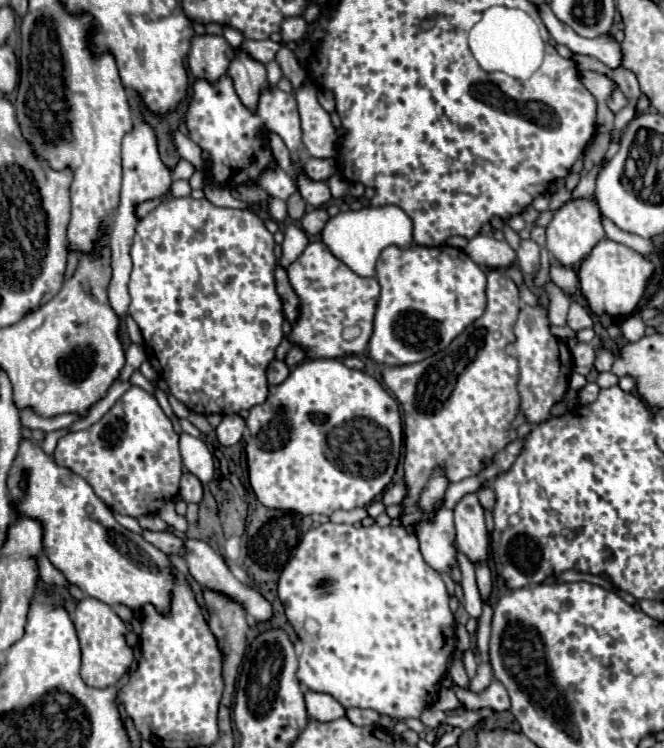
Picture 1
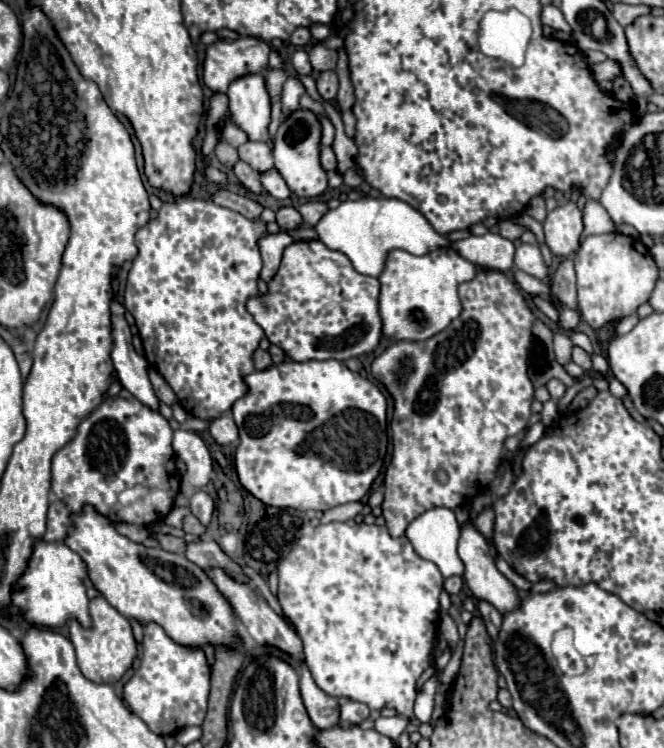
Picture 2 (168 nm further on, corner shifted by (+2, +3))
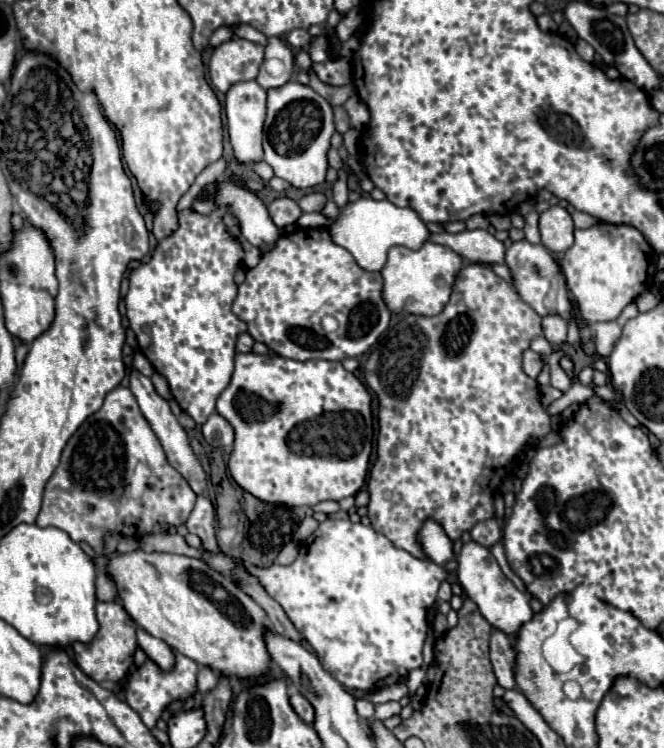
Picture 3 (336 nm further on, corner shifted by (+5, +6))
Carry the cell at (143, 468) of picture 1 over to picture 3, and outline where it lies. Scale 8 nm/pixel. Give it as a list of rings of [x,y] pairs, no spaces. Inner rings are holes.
[[[115,387],[107,393],[103,407],[87,417],[67,441],[61,463],[47,481],[37,525],[57,527],[75,543],[87,543],[99,553],[105,531],[135,535],[137,539],[151,531],[167,531],[169,525],[177,527],[185,523],[193,505],[193,489],[167,463],[165,451],[147,419],[143,419],[135,397],[127,387]],[[123,477],[128,479],[121,495],[119,487],[125,481]]]

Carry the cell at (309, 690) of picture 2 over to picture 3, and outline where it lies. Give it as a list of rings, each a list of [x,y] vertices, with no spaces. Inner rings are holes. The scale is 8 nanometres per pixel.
[[[293,691],[289,701],[291,701],[295,713],[297,713],[305,723],[313,725],[313,721],[315,721],[315,709],[313,709],[313,705],[311,705],[311,703],[309,703],[309,701],[299,693],[299,691]]]

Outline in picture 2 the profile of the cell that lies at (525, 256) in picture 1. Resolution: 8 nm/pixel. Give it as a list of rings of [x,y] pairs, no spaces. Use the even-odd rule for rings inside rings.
[[[520,244],[516,248],[516,254],[514,254],[514,264],[516,264],[516,268],[524,270],[526,274],[530,274],[530,276],[542,280],[544,284],[548,284],[550,268],[544,264],[538,246],[534,246],[534,244]]]

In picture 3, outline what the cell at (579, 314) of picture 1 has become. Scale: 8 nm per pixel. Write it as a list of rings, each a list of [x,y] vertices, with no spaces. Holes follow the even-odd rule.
[[[561,315],[543,317],[543,335],[549,343],[561,345],[567,339],[567,321]]]

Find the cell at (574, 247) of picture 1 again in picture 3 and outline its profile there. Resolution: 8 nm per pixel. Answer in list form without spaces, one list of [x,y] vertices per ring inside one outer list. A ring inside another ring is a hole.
[[[553,205],[539,217],[543,245],[553,253],[563,253],[573,245],[573,219],[561,205]]]

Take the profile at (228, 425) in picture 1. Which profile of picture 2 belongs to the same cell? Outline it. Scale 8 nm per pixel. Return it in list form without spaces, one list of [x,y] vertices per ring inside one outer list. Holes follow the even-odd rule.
[[[220,416],[210,424],[210,434],[218,444],[232,444],[238,440],[238,428],[232,416]]]

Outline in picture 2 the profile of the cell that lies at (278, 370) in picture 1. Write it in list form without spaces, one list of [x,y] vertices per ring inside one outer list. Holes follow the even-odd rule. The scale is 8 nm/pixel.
[[[258,348],[258,350],[254,352],[254,356],[252,356],[252,362],[254,362],[256,370],[266,370],[266,368],[270,368],[270,366],[272,366],[270,354],[268,354],[266,350],[262,350],[262,348]]]

